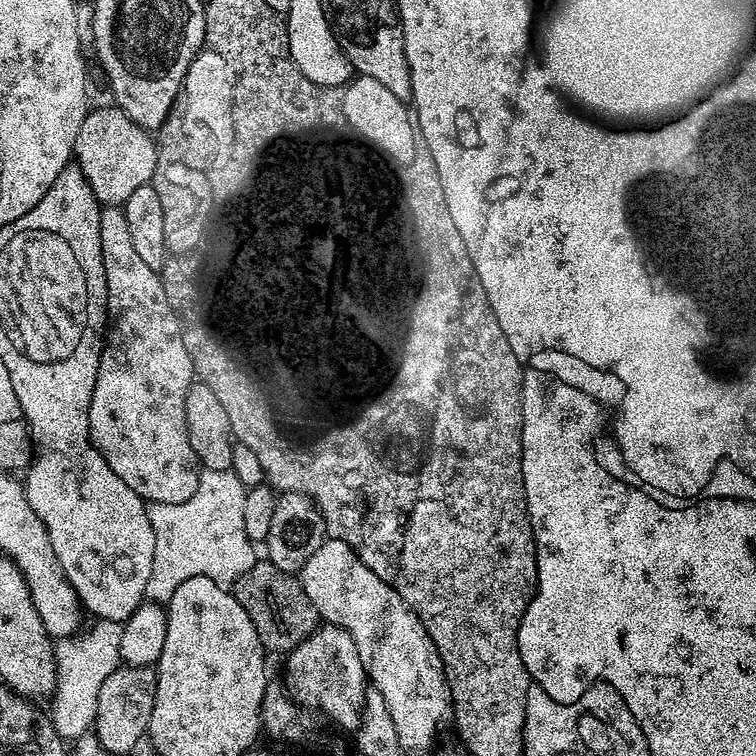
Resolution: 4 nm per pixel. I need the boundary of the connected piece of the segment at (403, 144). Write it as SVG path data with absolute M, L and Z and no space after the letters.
M369 76L355 77L355 81L341 93L341 104L344 117L349 127L360 137L370 140L373 147L383 152L388 158L401 166L407 166L417 161L418 136L409 107L383 86Z

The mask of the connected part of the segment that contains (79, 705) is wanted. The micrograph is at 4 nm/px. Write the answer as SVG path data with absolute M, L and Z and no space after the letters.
M96 620L86 633L59 638L55 641L56 691L51 699L50 715L55 732L66 742L74 742L91 731L97 716L99 691L106 679L121 665L123 623Z

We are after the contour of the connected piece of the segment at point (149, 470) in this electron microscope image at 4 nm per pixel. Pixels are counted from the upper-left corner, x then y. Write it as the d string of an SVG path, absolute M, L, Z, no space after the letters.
M101 207L100 237L102 238L102 262L106 270L110 327L106 332L104 349L100 355L100 365L98 366L98 378L94 382L94 394L90 402L90 434L88 437L92 439L92 447L102 454L102 458L106 458L110 470L114 470L114 474L118 474L118 478L122 478L122 482L126 482L126 486L130 486L130 490L134 490L134 494L141 496L144 501L154 504L158 502L166 502L167 504L186 502L186 498L190 498L190 494L194 494L194 490L198 490L202 468L197 463L197 458L190 444L187 432L186 396L188 388L191 387L194 381L194 373L192 371L192 359L184 345L184 335L180 329L180 319L176 317L175 310L173 310L166 298L166 290L164 289L163 282L160 281L160 273L150 270L150 266L146 266L146 262L142 262L142 258L138 258L132 235L130 235L130 225L126 222L126 214L123 207Z

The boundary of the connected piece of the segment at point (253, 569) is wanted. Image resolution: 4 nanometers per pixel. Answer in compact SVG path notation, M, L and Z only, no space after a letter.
M257 562L250 566L246 574L236 579L232 593L242 610L250 614L250 622L254 622L254 630L258 630L258 638L269 653L290 653L321 627L318 610L314 602L306 598L306 590L300 585L299 579L293 573L278 570L278 566L270 562Z

